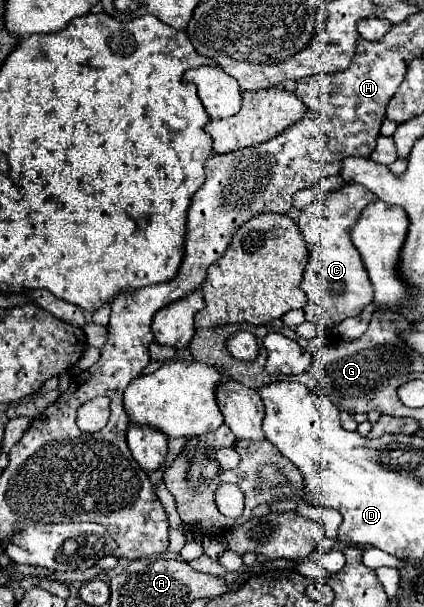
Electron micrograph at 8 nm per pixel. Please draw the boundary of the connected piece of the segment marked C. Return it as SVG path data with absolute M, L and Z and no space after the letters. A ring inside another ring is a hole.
M346 183L338 191L316 195L316 199L306 209L302 209L298 227L310 251L302 279L302 291L306 293L306 305L302 311L306 315L306 321L334 327L348 317L360 315L362 309L372 303L372 283L358 249L350 241L350 229L360 219L364 207L374 201L378 201L378 197L364 185Z

